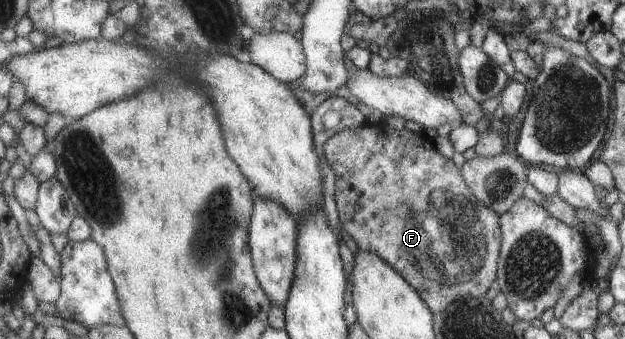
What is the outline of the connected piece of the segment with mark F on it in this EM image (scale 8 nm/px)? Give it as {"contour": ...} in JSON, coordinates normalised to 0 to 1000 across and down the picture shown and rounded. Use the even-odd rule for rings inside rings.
{"contour":[[[584,360],[571,378],[554,378],[546,389],[534,395],[522,425],[522,460],[526,484],[538,507],[538,587],[544,619],[546,661],[557,690],[571,714],[574,737],[603,746],[616,773],[632,788],[662,847],[670,858],[674,879],[690,906],[694,926],[715,914],[728,888],[744,876],[770,879],[782,861],[797,817],[797,761],[803,735],[805,687],[800,634],[786,611],[778,611],[760,578],[758,560],[747,543],[739,510],[739,493],[734,496],[722,466],[715,466],[698,428],[693,410],[688,410],[677,392],[658,389],[651,378],[632,383],[618,360]]]}

